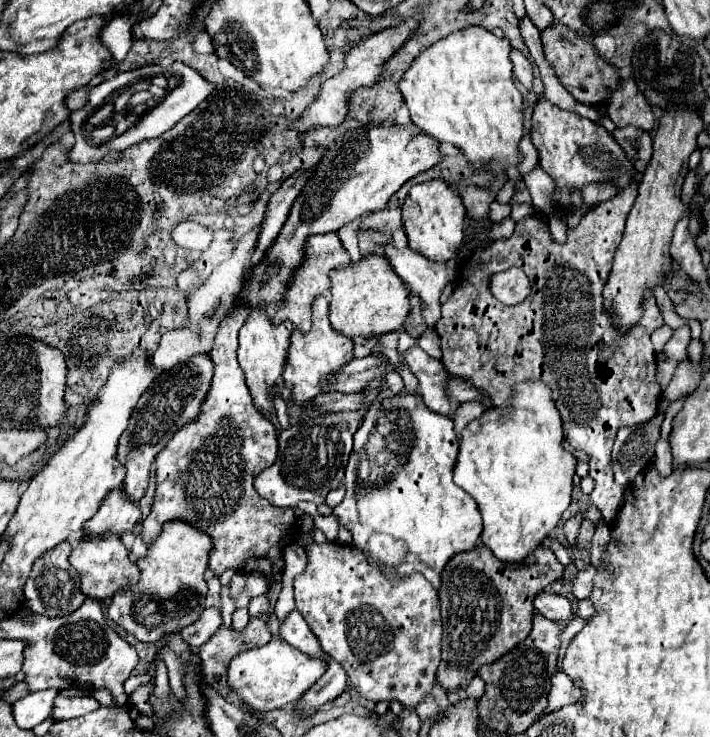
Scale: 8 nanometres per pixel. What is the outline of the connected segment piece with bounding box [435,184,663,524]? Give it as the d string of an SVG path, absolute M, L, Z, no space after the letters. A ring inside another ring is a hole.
M637 184L627 192L619 192L607 202L591 208L587 218L579 222L579 226L567 232L567 244L557 244L549 232L547 222L541 218L523 218L517 222L515 232L507 240L495 240L487 248L477 250L467 262L461 264L461 282L453 290L447 304L441 306L441 320L437 322L435 330L441 338L443 350L443 364L445 368L455 374L457 378L467 378L475 384L475 388L483 390L491 404L497 408L509 408L515 386L519 382L541 380L545 382L551 392L555 406L563 418L563 432L567 442L589 454L589 476L595 480L595 490L591 492L591 502L597 506L601 516L613 524L617 512L621 512L623 492L625 488L615 484L613 470L611 470L611 448L615 442L615 434L621 426L635 426L649 422L659 412L659 396L661 386L655 380L657 356L653 344L649 340L651 332L663 326L663 316L655 304L655 298L647 300L647 308L643 312L643 320L635 326L635 332L629 332L623 340L623 352L615 356L615 360L603 360L601 350L607 340L611 340L611 316L603 310L603 286L609 278L613 266L613 254L621 242L623 228L627 214L635 202ZM509 268L521 268L531 280L531 294L517 306L501 304L489 290L489 276L495 272L503 272Z

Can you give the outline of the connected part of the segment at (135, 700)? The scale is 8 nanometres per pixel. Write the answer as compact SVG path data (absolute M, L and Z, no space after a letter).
M143 684L143 686L139 686L133 694L131 694L131 704L139 710L139 712L145 712L145 710L149 710L149 712L153 712L153 706L149 704L149 692L147 692L147 684Z

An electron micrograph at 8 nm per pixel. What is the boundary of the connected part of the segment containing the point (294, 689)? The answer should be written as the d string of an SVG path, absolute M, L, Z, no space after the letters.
M271 640L269 644L237 654L229 664L229 686L251 712L267 712L297 702L325 672L323 660L307 658L307 654L289 646L283 640Z

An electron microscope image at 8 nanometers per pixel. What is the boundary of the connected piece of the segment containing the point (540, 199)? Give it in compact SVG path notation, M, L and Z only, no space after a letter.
M537 164L537 168L533 168L525 178L523 178L527 190L531 192L533 198L533 206L541 208L547 216L555 214L555 204L551 204L551 192L555 190L555 182L551 180L551 176Z

